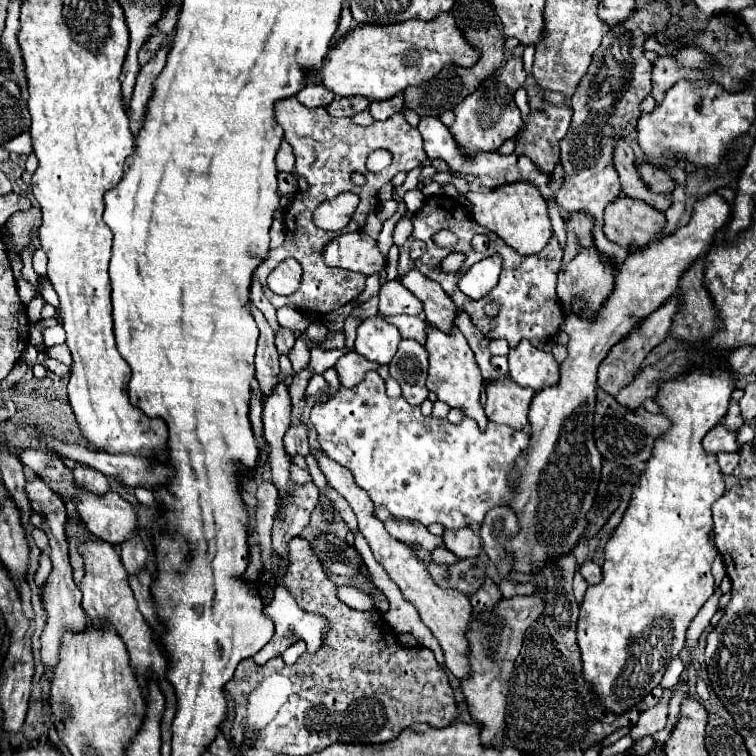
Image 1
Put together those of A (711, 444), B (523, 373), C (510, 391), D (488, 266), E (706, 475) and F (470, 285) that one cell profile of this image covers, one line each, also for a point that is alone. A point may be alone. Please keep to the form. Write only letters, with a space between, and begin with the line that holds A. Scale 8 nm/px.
A
B
C
D F
E

